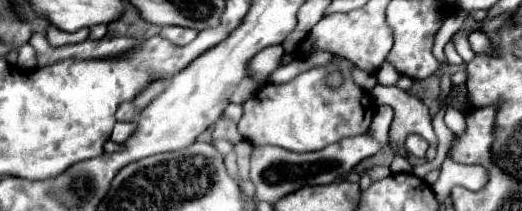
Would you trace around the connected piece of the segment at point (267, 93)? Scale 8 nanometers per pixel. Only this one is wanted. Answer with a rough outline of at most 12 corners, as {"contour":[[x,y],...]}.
{"contour":[[313,68],[243,104],[241,136],[315,152],[375,114],[351,72]]}

